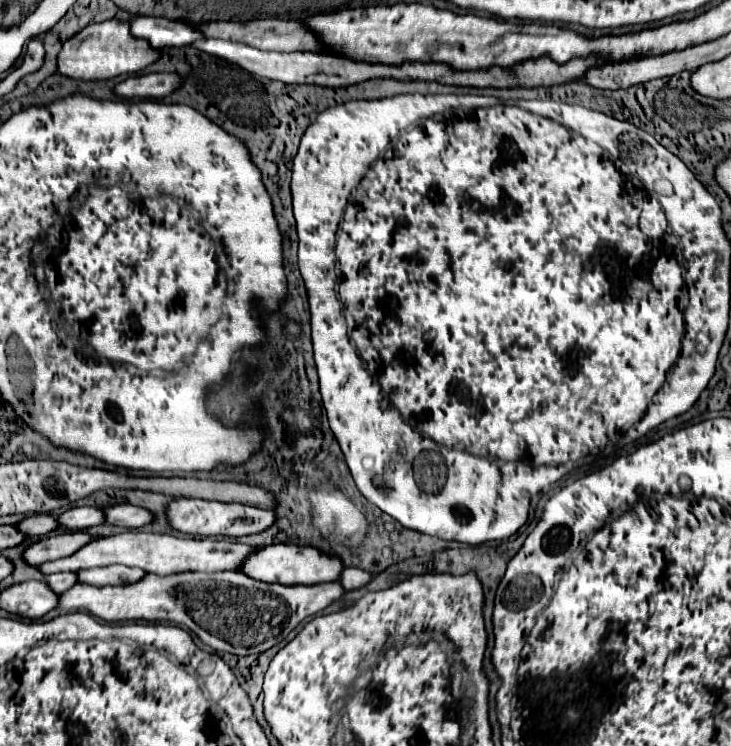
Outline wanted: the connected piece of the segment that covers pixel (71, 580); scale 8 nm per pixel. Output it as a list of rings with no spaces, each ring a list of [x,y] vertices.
[[[54,573],[54,575],[46,575],[46,581],[48,585],[58,591],[58,593],[64,593],[68,591],[72,585],[78,583],[78,575],[76,573]]]

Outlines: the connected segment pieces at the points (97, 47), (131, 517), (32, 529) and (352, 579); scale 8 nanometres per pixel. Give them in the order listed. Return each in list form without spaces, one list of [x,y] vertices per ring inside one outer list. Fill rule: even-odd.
[[[120,19],[102,21],[98,25],[88,25],[82,29],[82,33],[76,33],[66,41],[62,47],[62,53],[58,55],[58,71],[72,79],[112,79],[116,75],[124,73],[138,73],[146,69],[148,65],[156,63],[160,57],[160,49],[150,47],[144,39],[134,39],[130,33],[130,23]]]
[[[114,505],[114,507],[104,509],[104,513],[106,513],[108,523],[126,527],[126,529],[138,529],[154,521],[154,513],[150,513],[144,507],[134,507],[134,505]]]
[[[30,515],[22,523],[18,523],[18,527],[24,529],[24,533],[30,537],[42,537],[56,531],[60,523],[54,515]]]
[[[346,567],[346,569],[344,569],[344,573],[342,573],[340,583],[344,585],[344,589],[352,591],[352,589],[360,589],[360,587],[368,585],[372,579],[374,579],[374,575],[372,575],[372,573],[368,573],[368,571],[364,571],[364,569]]]

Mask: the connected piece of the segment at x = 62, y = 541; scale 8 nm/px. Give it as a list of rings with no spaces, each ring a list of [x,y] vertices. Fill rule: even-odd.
[[[72,531],[72,533],[64,533],[64,535],[46,537],[46,539],[34,543],[34,545],[30,545],[24,551],[24,559],[30,565],[42,565],[46,561],[64,559],[64,557],[70,557],[72,553],[76,553],[78,549],[82,549],[84,545],[88,545],[94,539],[98,539],[98,537],[94,537],[86,531]]]

